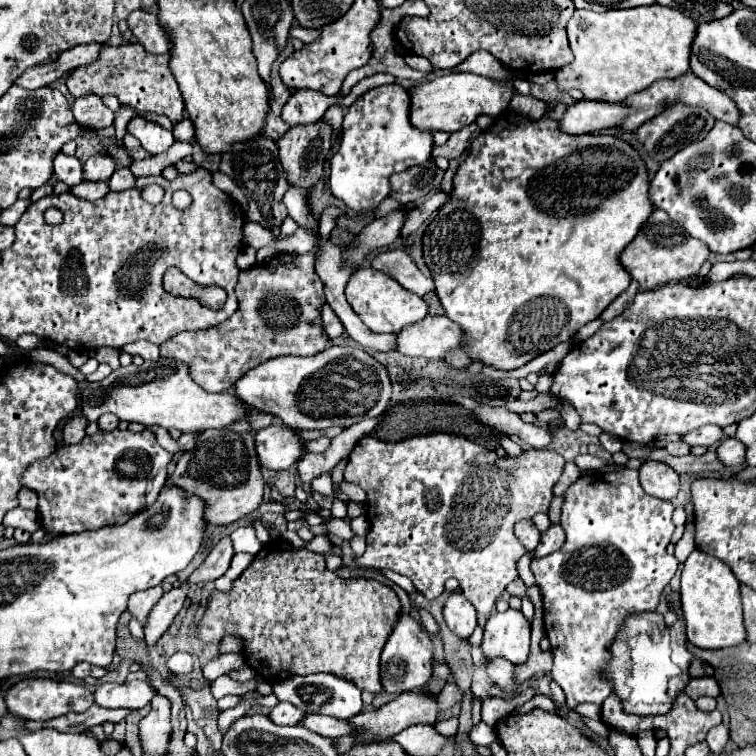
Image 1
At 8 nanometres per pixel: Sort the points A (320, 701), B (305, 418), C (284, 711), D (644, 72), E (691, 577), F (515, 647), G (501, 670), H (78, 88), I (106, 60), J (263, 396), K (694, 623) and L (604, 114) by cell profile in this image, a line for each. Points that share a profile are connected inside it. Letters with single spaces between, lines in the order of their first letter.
A
B J
C
D
E K
F
G
H I
L

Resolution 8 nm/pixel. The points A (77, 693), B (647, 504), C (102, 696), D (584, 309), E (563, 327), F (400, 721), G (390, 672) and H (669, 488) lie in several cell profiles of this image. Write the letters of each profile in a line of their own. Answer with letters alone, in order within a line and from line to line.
A
B
C
D E
F
G
H

